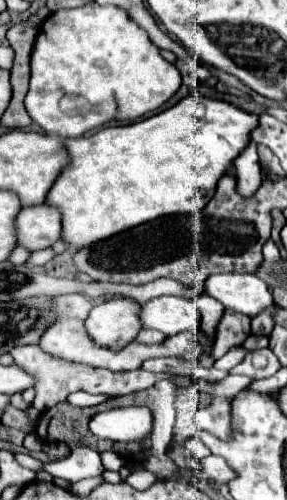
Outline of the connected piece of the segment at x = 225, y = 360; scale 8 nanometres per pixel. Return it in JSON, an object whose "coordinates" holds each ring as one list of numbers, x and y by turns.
{"coordinates":[[232,348,232,350,228,350,220,360,214,362,214,368,218,368,218,370,230,370,230,368,234,368,236,364,242,362,244,354,246,354,246,352,240,350,240,348]]}

